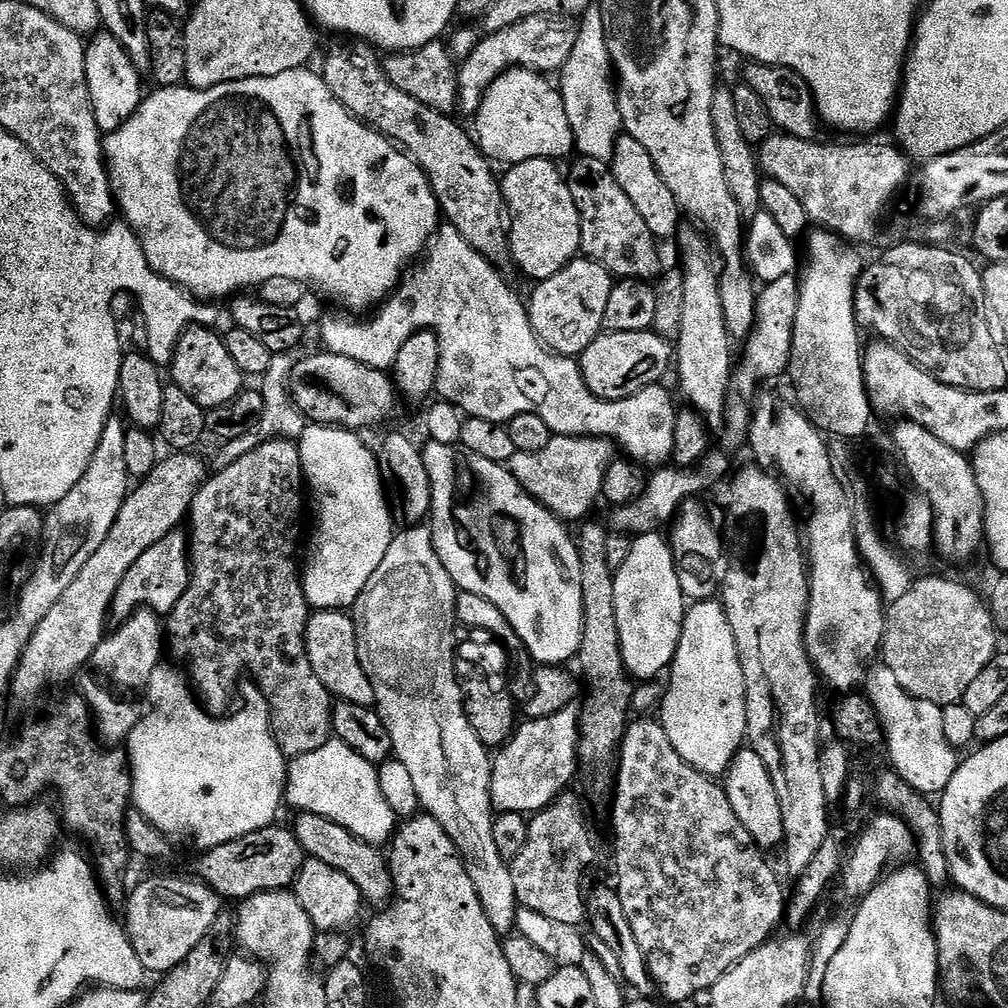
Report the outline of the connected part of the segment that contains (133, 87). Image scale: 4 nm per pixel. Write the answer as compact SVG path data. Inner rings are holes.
M103 30L97 31L95 35L93 35L91 39L87 41L84 50L84 57L86 58L86 86L88 87L88 90L90 92L90 102L92 103L92 110L94 112L94 122L98 122L101 133L107 134L113 132L114 130L118 130L119 128L121 128L122 125L124 125L126 121L130 119L131 116L135 114L142 99L142 91L140 92L140 78L136 74L136 72L138 72L137 65L132 63L132 60L129 59L129 57L126 55L126 53L124 52L124 48L121 46L121 44L117 42L110 33Z

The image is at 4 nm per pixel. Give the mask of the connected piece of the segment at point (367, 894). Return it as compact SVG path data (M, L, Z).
M309 812L299 813L295 817L296 824L294 823L294 831L298 842L302 846L305 857L317 860L318 862L324 862L328 866L334 867L335 870L341 871L342 874L346 874L347 878L357 884L363 899L369 904L380 904L376 906L384 906L391 901L394 893L392 891L392 869L389 861L386 859L379 847L374 844L367 844L362 842L362 838L358 838L354 834L350 834L350 830L346 830L342 826L338 826L338 822L330 822L330 818L322 818L318 814L310 814Z

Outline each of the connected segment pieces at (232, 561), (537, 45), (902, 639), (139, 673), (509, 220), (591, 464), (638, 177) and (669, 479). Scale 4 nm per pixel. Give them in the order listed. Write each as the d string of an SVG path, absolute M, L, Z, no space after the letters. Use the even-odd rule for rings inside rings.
M268 439L264 443L260 443L256 447L244 450L240 452L241 456L237 460L232 460L225 466L221 472L213 471L211 475L205 479L204 483L200 485L198 491L196 491L196 497L192 503L190 509L190 524L192 520L192 536L190 532L190 575L188 577L188 589L186 594L182 594L182 598L178 602L178 606L174 611L170 613L166 620L166 640L172 643L172 652L180 660L185 660L188 663L186 667L187 675L190 677L190 683L194 689L195 695L198 697L199 703L202 705L205 712L212 713L213 716L221 717L225 715L233 707L232 695L237 695L238 685L241 683L240 675L243 672L249 672L251 679L254 683L262 689L264 697L268 699L268 714L272 718L272 733L274 738L278 742L278 746L284 752L285 757L291 758L293 756L301 756L302 754L310 754L310 750L318 750L318 746L326 746L328 740L333 739L332 735L332 705L333 701L330 699L330 694L326 690L326 686L322 686L322 678L318 678L318 674L314 674L314 666L310 666L310 658L306 654L306 642L304 641L304 631L308 625L308 617L310 615L310 609L308 607L308 600L304 596L304 586L302 583L302 572L298 567L298 556L296 560L296 539L300 536L300 515L304 512L304 500L306 504L306 481L304 479L304 471L302 470L302 458L300 457L300 445L295 439Z
M531 16L525 20L506 26L506 30L481 35L474 50L458 68L456 87L458 89L458 108L468 114L475 114L483 96L493 81L513 66L528 68L541 74L559 73L574 48L577 29L564 18L551 16Z
M940 576L917 579L906 595L898 602L888 604L884 621L884 642L882 645L882 664L892 677L914 698L934 702L941 706L959 704L975 676L998 655L996 648L998 629L992 620L987 603L972 588L959 584L956 580L943 580Z
M147 610L135 612L132 617L123 621L116 629L109 631L103 642L94 650L90 661L90 668L93 668L102 679L116 688L125 688L128 692L143 693L150 682L150 674L154 672L160 658L160 640L162 644L162 620L156 613Z
M541 157L533 160L518 162L507 169L505 176L502 176L503 203L506 205L506 237L508 239L508 251L510 253L511 263L520 267L520 272L524 276L529 276L532 282L539 282L558 274L571 262L577 259L580 252L580 215L574 206L574 198L570 194L570 186L563 171L556 169L557 165L550 160L544 160Z
M557 436L542 450L515 452L506 465L513 478L559 520L580 522L601 499L604 475L614 459L613 441L603 436Z
M622 134L615 142L609 167L612 169L615 181L638 209L642 222L646 222L650 234L660 242L670 239L671 236L673 239L682 227L682 213L676 206L676 199L658 174L654 160L647 153L645 146L632 136Z
M709 450L699 464L691 468L661 467L659 470L653 471L656 472L653 476L649 475L647 477L642 494L638 494L628 504L621 504L611 509L613 524L611 524L611 527L617 533L627 534L632 538L647 532L660 532L663 529L663 524L667 520L669 523L686 501L699 497L701 495L699 492L710 491L715 484L722 483L724 479L725 483L733 471L733 468L731 468L731 458L726 453L716 452L716 450Z

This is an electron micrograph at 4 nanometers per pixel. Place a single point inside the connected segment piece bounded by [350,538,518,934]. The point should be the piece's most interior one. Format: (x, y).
(404, 617)

